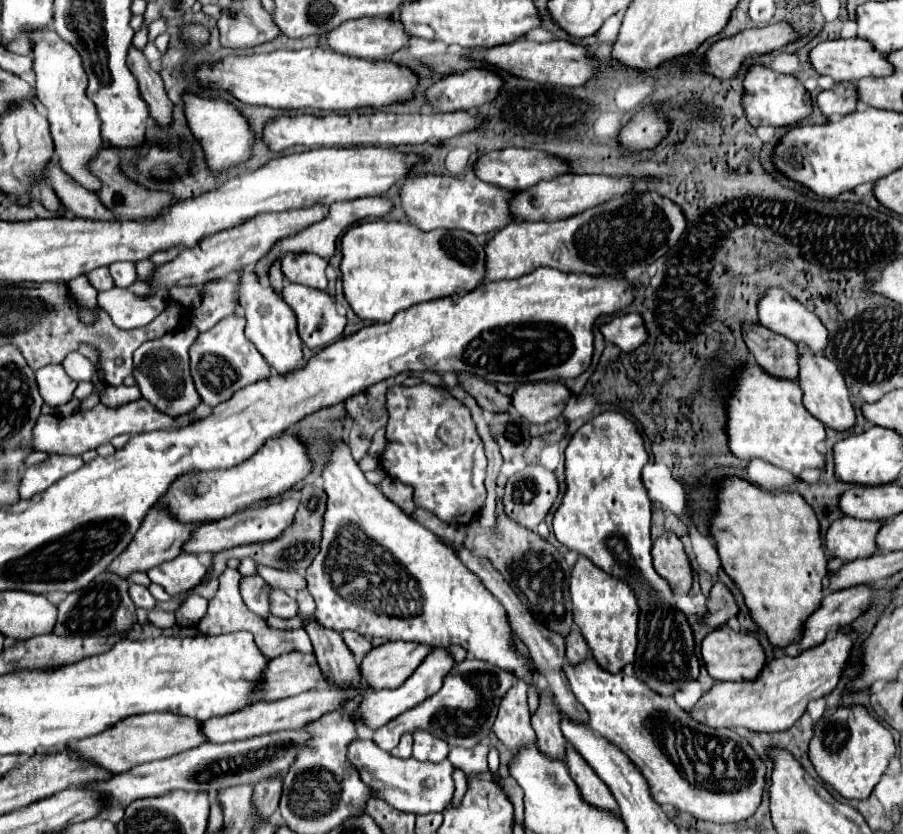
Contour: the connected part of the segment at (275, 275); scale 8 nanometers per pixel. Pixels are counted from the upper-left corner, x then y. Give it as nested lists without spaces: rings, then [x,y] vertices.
[[[275,260],[275,262],[271,264],[271,268],[269,268],[269,282],[273,284],[273,288],[275,288],[277,292],[283,290],[285,276],[281,276],[281,262],[279,262],[279,260]]]

